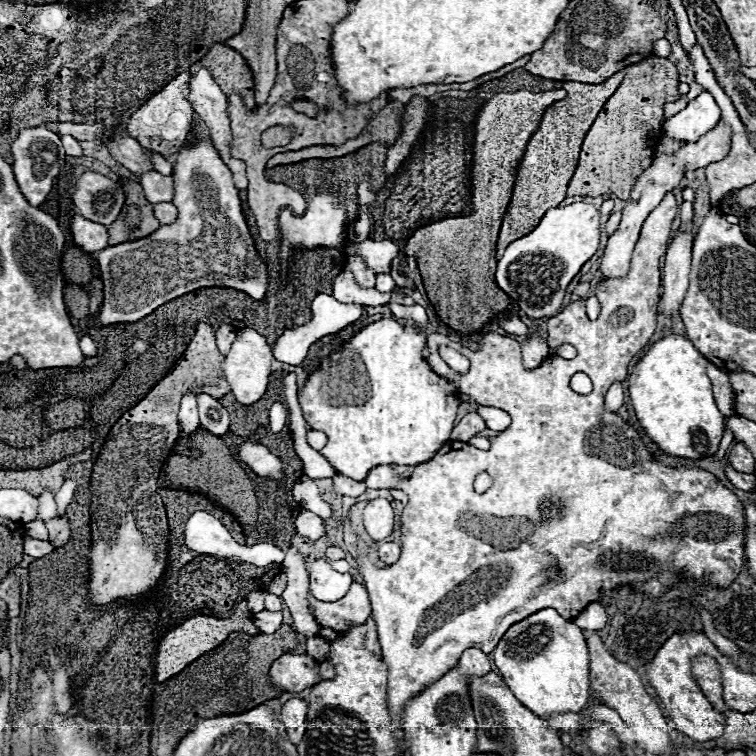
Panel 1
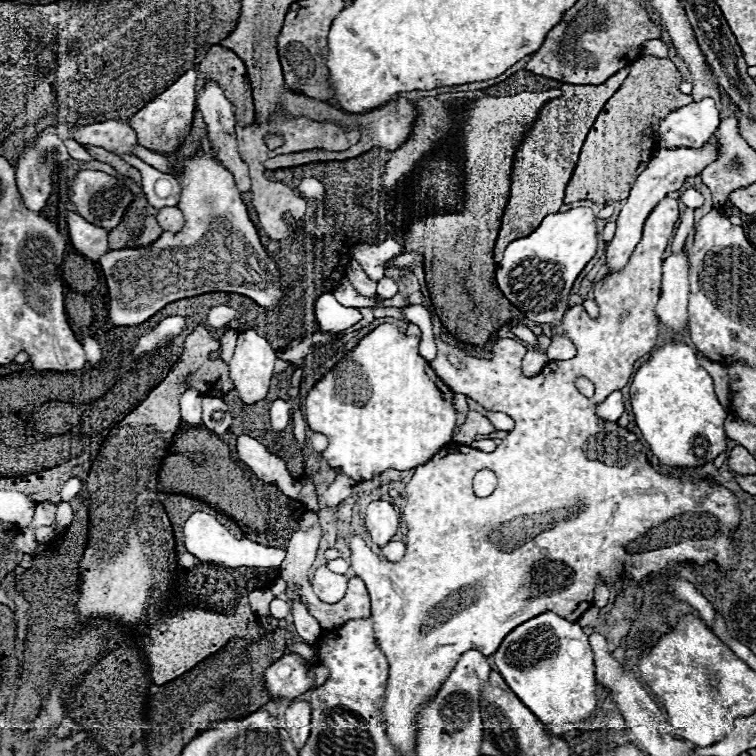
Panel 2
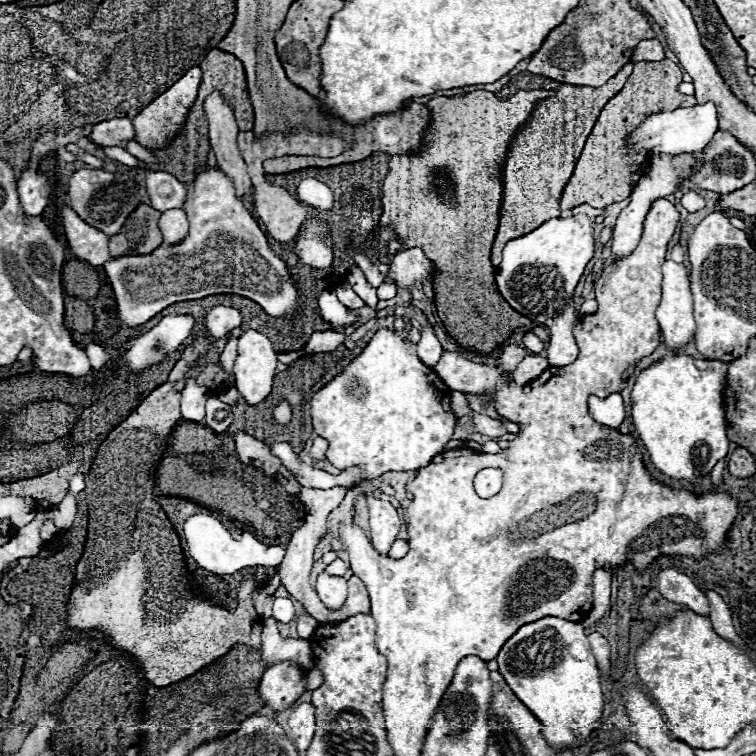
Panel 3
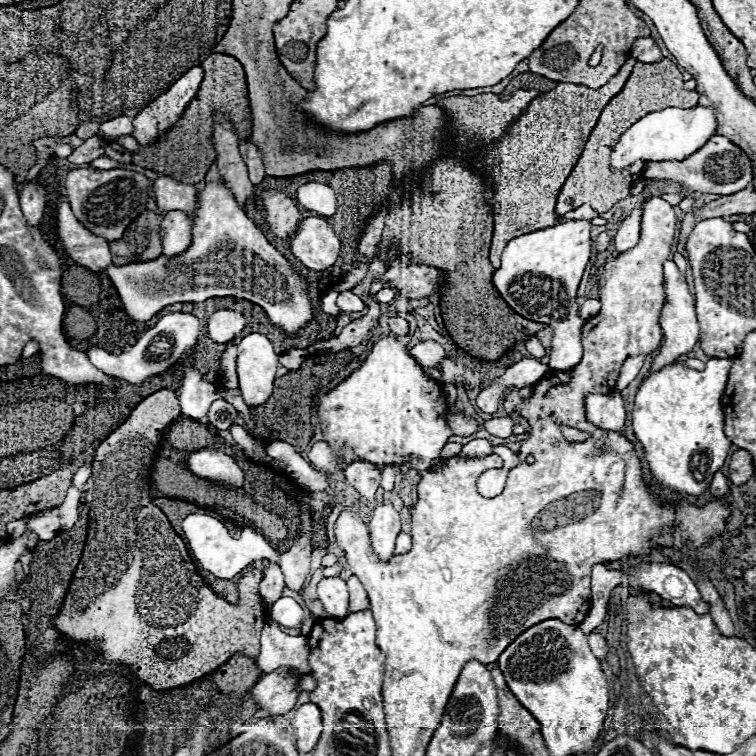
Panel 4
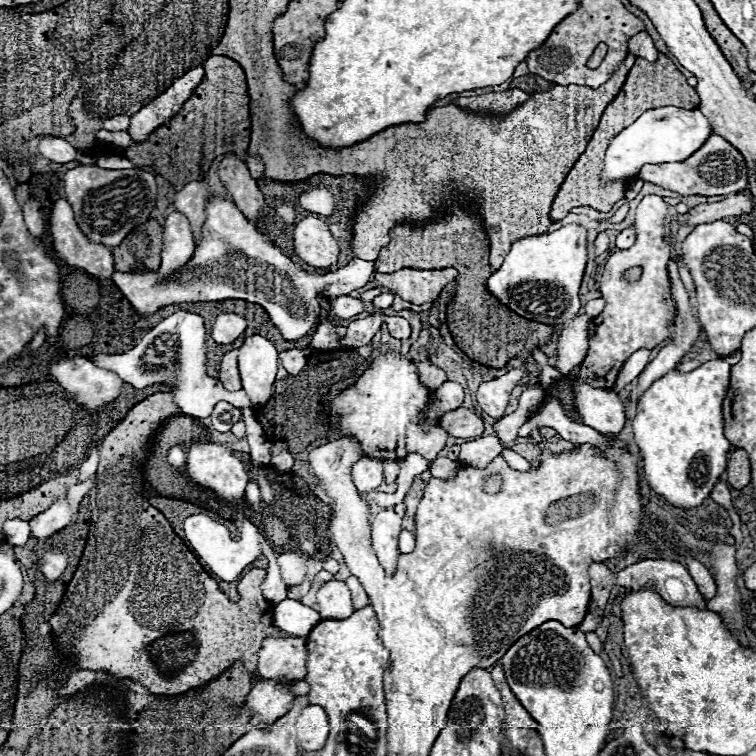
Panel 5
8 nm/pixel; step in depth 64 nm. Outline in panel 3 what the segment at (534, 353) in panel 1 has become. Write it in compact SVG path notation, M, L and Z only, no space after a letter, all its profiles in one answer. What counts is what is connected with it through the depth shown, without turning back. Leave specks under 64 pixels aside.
M528 354L528 356L518 364L518 368L514 370L512 378L514 378L518 384L526 384L526 382L538 378L546 368L548 368L548 360L546 360L546 358L538 356L538 354Z

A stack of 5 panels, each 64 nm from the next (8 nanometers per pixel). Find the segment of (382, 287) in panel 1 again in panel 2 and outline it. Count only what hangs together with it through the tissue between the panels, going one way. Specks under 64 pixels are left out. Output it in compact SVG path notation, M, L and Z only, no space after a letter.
M384 276L382 280L378 280L378 296L392 298L396 292L398 292L398 284L392 278L386 278Z

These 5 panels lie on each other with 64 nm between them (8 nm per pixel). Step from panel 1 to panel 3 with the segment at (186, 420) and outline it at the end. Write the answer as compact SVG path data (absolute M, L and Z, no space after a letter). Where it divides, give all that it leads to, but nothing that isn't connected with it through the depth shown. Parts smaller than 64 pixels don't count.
M190 378L182 390L182 418L190 422L202 422L204 420L204 404L210 398L210 390L206 386L198 386L194 378Z

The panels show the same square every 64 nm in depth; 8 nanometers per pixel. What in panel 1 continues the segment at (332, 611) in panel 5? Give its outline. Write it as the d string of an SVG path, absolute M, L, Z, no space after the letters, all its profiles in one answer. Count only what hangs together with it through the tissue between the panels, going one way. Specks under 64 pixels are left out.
M326 558L312 560L308 564L308 574L310 574L310 592L320 602L340 600L352 584L352 574L340 574L332 570Z

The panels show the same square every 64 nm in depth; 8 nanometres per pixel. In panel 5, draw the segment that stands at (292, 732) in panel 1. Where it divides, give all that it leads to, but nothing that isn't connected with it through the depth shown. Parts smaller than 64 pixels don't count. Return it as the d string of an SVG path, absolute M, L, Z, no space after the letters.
M318 704L306 706L296 720L296 730L298 730L300 748L304 752L320 750L328 736L328 718L324 708Z

